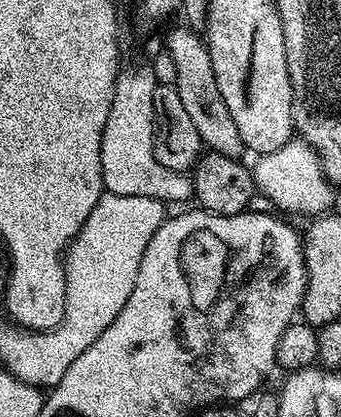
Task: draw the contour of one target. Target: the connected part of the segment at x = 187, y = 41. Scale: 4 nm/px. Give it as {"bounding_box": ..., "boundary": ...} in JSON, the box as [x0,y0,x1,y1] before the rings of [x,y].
{"bounding_box":[166,28,246,159],"boundary":[[[195,28],[172,29],[168,33],[166,52],[174,59],[174,68],[178,70],[175,87],[182,98],[182,104],[194,123],[198,135],[202,139],[205,150],[221,153],[237,159],[245,156],[246,150],[242,143],[242,135],[238,135],[230,111],[226,108],[226,99],[222,99],[222,91],[218,91],[218,83],[214,79],[214,67],[208,54],[208,47],[203,36],[200,37]]]}

